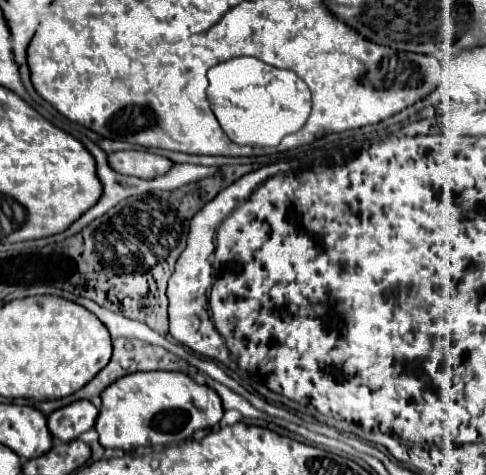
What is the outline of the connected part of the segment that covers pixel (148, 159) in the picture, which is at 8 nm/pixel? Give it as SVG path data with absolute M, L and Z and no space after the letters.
M125 150L125 152L113 152L107 156L109 166L123 174L123 176L135 176L135 178L155 178L165 174L169 166L173 164L171 160L151 154L147 150Z

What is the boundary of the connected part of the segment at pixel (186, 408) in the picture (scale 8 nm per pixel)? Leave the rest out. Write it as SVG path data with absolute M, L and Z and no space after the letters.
M183 372L127 374L101 392L101 410L95 422L99 444L131 452L139 446L169 446L189 438L195 430L211 428L223 418L221 398L205 384L197 384Z

